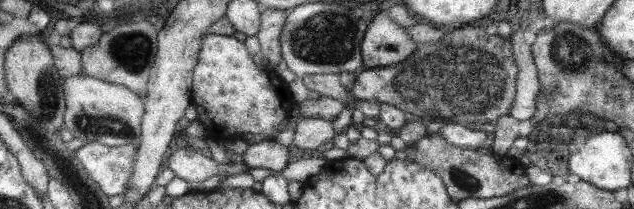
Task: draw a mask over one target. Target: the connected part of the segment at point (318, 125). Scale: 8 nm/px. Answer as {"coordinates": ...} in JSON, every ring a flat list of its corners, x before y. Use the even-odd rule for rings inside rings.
{"coordinates":[[302,118,295,130,293,146,315,150,335,136,336,133,331,121,321,118]]}

